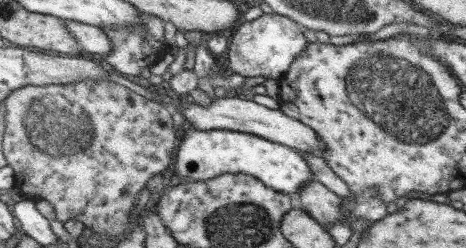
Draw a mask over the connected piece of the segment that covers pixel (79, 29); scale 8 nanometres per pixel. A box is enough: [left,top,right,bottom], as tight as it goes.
[64,19,113,56]

